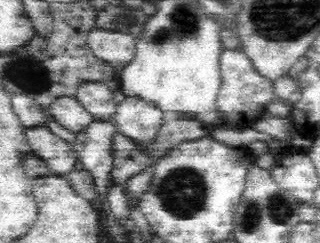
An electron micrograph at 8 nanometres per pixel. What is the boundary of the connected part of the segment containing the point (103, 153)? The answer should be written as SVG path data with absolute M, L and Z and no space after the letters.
M94 121L83 132L78 132L74 141L71 142L74 155L78 161L82 162L82 165L86 169L93 172L93 176L97 180L98 193L104 191L104 177L106 177L106 171L110 167L110 135L115 132L115 126L112 122Z

